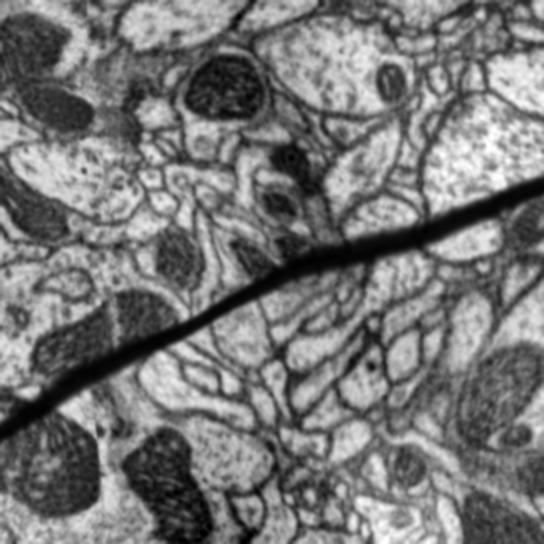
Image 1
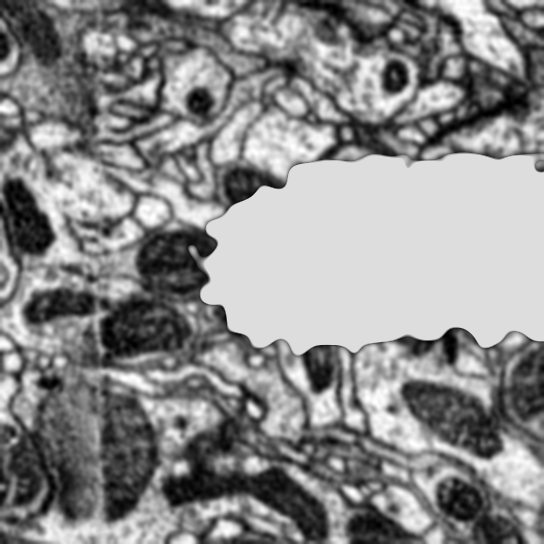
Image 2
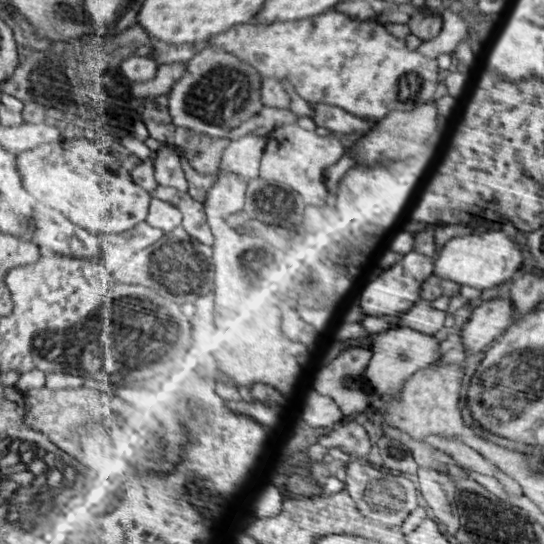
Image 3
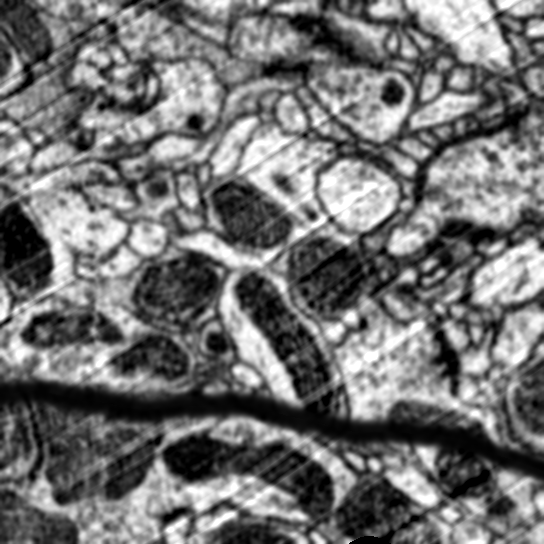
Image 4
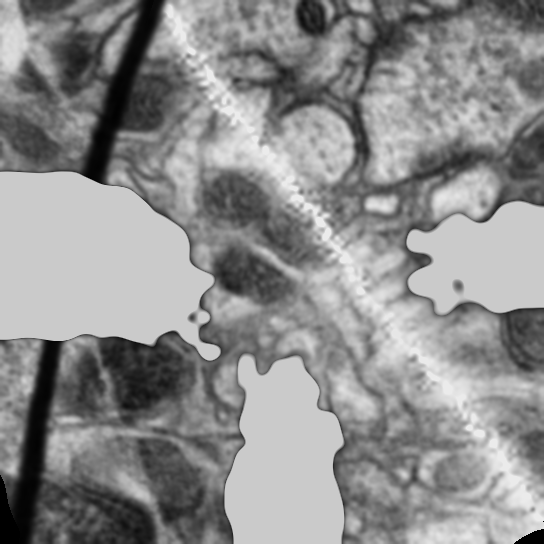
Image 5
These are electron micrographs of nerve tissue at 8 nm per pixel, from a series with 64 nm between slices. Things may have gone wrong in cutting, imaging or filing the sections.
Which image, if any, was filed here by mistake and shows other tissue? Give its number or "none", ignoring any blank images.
none

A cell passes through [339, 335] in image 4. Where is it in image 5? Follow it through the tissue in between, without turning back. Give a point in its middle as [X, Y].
[328, 275]

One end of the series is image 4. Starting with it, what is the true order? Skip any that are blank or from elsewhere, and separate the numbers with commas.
4, 2, 5, 3, 1

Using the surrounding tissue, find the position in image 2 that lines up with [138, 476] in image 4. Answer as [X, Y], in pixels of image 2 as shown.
[134, 504]

